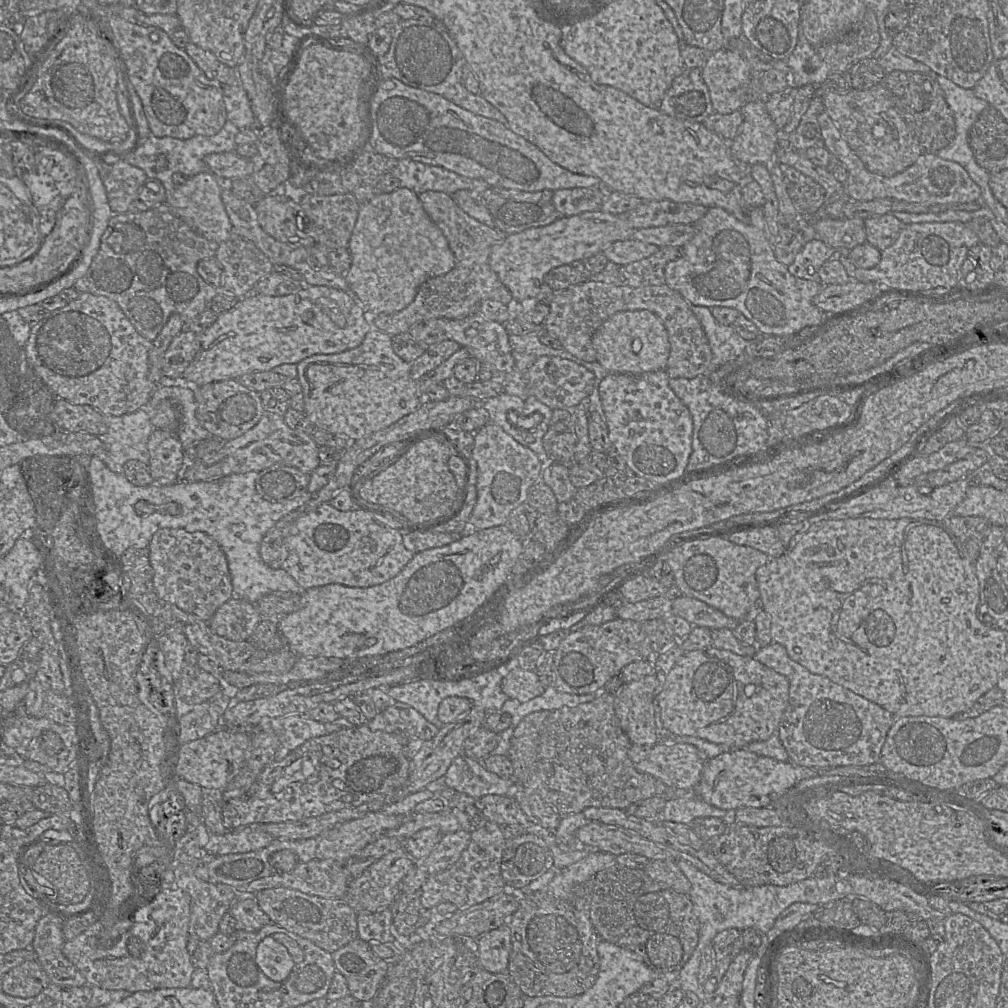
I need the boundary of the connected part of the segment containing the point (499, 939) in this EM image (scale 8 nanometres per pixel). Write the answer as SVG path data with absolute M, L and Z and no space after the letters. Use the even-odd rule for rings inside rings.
M506 925L484 933L475 942L478 966L491 973L507 972L510 951L510 929Z

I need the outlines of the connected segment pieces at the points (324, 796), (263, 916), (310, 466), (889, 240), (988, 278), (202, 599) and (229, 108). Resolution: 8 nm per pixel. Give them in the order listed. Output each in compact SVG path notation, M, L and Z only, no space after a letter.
M339 717L334 722L341 724L342 728L330 734L315 737L306 741L304 744L290 752L284 759L280 761L273 760L263 768L255 782L252 784L251 788L244 795L240 796L239 798L222 800L222 818L225 827L229 830L235 830L237 828L245 827L250 824L280 823L297 821L309 817L316 817L324 813L359 806L377 797L385 797L386 795L398 790L405 784L409 776L410 753L412 749L409 738L400 733L372 730L367 722L363 722L360 725L353 725L347 719L342 717Z
M240 895L229 911L237 921L237 930L256 932L272 923L269 916L259 907L255 895Z
M264 411L258 423L241 436L225 441L220 449L200 459L187 462L181 469L181 481L211 481L231 474L260 472L274 464L284 464L303 473L311 473L320 465L318 447L310 435L286 425L283 416Z
M888 213L864 219L866 242L880 251L891 246L897 239L904 224Z
M979 243L972 247L961 266L959 283L970 290L993 286L997 270L991 265L992 248Z
M159 529L149 549L149 563L154 570L153 591L178 608L208 622L215 611L233 596L227 559L219 544L204 532L184 529Z
M241 83L223 86L223 100L228 121L233 123L239 130L253 129L257 132L251 104Z

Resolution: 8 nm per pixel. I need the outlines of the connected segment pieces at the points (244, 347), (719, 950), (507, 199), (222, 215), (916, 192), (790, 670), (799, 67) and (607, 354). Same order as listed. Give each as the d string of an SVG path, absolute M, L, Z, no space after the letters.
M305 286L292 294L267 296L250 292L199 335L201 348L183 373L188 386L200 387L212 382L237 379L240 376L269 371L281 364L297 364L316 354L334 354L359 346L373 328L371 317L348 291L328 286Z
M729 928L719 932L712 940L715 955L715 968L702 988L705 994L712 995L729 965L735 957L743 950L742 931Z
M489 187L481 195L485 206L488 208L495 228L505 234L515 234L528 228L546 226L561 216L553 205L551 190L537 192L524 192L512 189Z
M203 172L188 178L183 185L175 187L165 203L197 234L220 244L234 235L233 226L221 198L221 191L222 181L211 172Z
M823 111L818 115L824 147L836 156L847 170L845 189L851 201L873 201L893 198L924 205L966 204L981 202L981 190L958 163L940 158L937 154L923 152L914 164L892 177L884 177L866 169L853 152L835 122Z
M779 643L758 647L754 658L786 676L790 682L788 706L778 727L778 735L793 764L834 768L880 761L887 733L896 718L893 714L829 678L809 672L793 661Z
M799 24L798 41L786 60L792 70L792 87L812 84L823 87L828 75L832 72L830 66L820 58L815 47L805 38Z
M647 310L615 313L595 331L592 345L599 362L610 373L642 374L665 370L670 353L667 330L658 316Z

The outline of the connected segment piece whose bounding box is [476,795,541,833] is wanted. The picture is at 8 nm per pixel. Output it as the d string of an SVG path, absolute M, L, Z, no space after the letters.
M485 795L476 799L476 806L486 820L501 826L521 826L527 832L541 832L522 811L511 795Z

